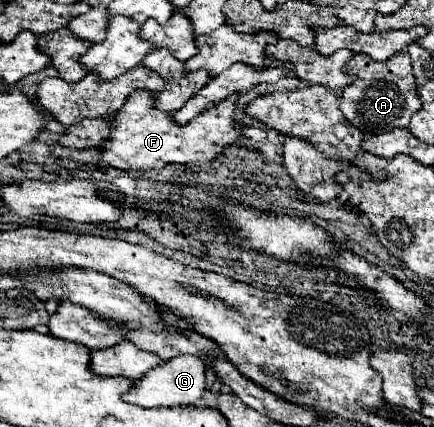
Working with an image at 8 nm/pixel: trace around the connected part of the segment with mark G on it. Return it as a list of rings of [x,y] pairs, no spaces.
[[[176,356],[164,366],[158,366],[140,380],[134,382],[134,388],[122,398],[130,404],[142,408],[158,408],[158,406],[190,406],[196,404],[206,394],[206,364],[200,356]]]

